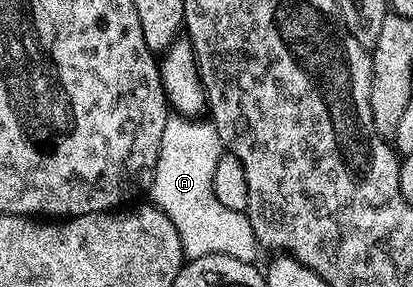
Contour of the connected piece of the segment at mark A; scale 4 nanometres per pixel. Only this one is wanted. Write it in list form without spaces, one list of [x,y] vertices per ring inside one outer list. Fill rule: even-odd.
[[[170,114],[148,198],[153,198],[150,199],[152,206],[171,217],[171,225],[175,225],[175,233],[179,233],[186,260],[226,255],[235,257],[235,261],[256,264],[259,244],[248,214],[227,209],[213,192],[215,165],[223,151],[222,144],[214,139],[215,131],[204,118]]]

